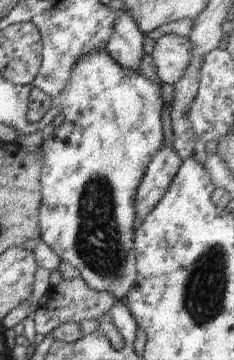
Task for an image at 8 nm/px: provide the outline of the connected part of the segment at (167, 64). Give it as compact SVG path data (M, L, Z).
M165 34L156 39L152 56L162 83L174 86L183 77L192 58L192 47L186 37L175 34Z

